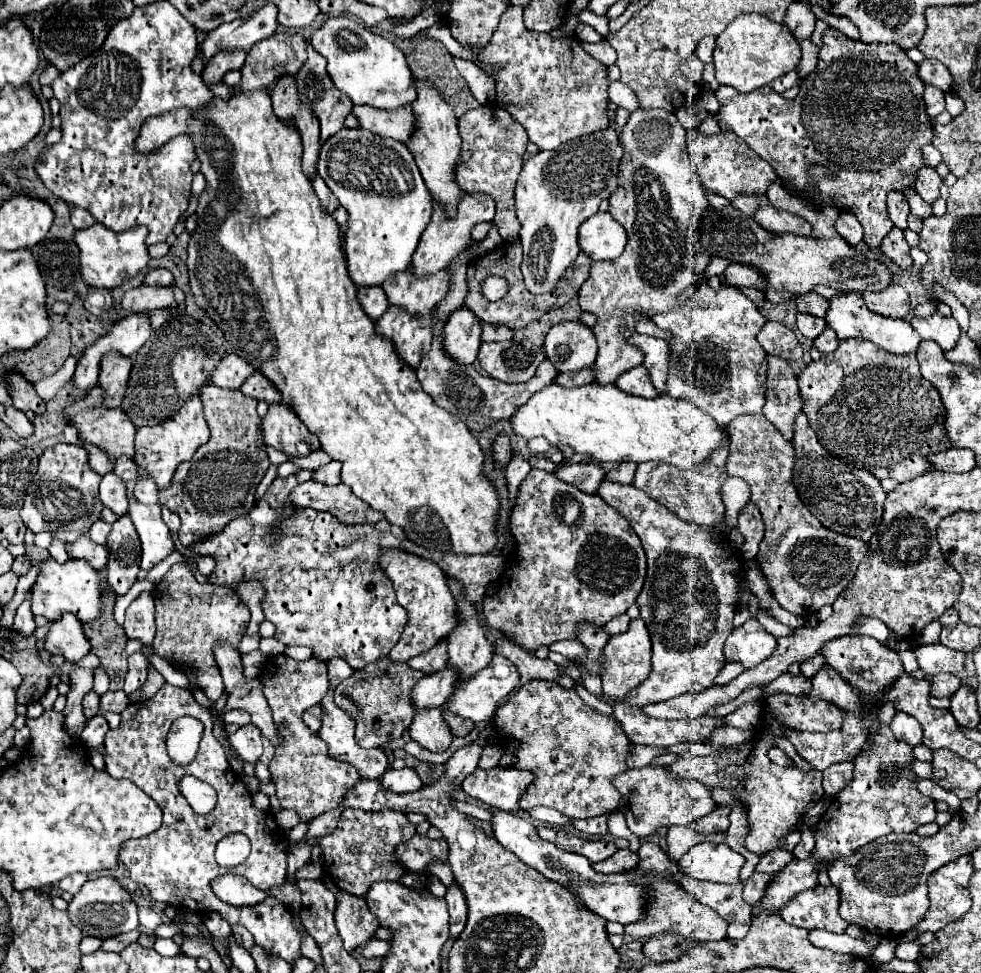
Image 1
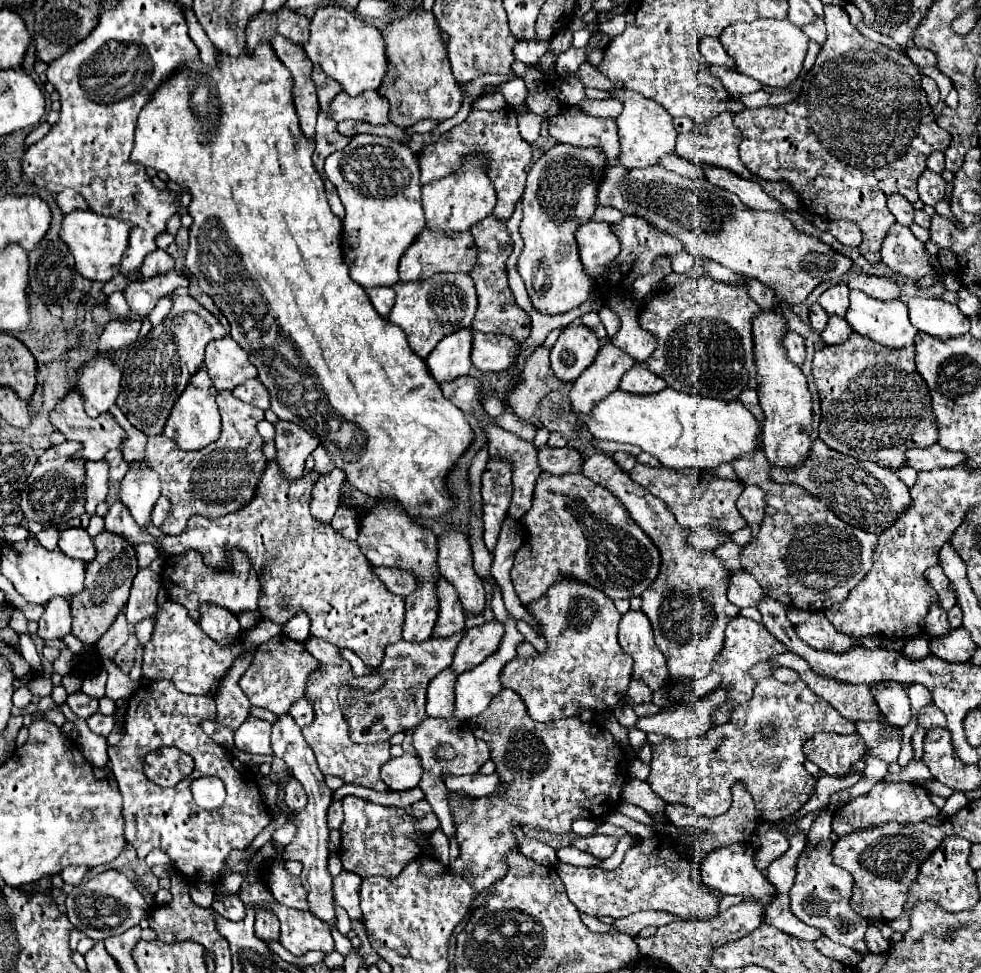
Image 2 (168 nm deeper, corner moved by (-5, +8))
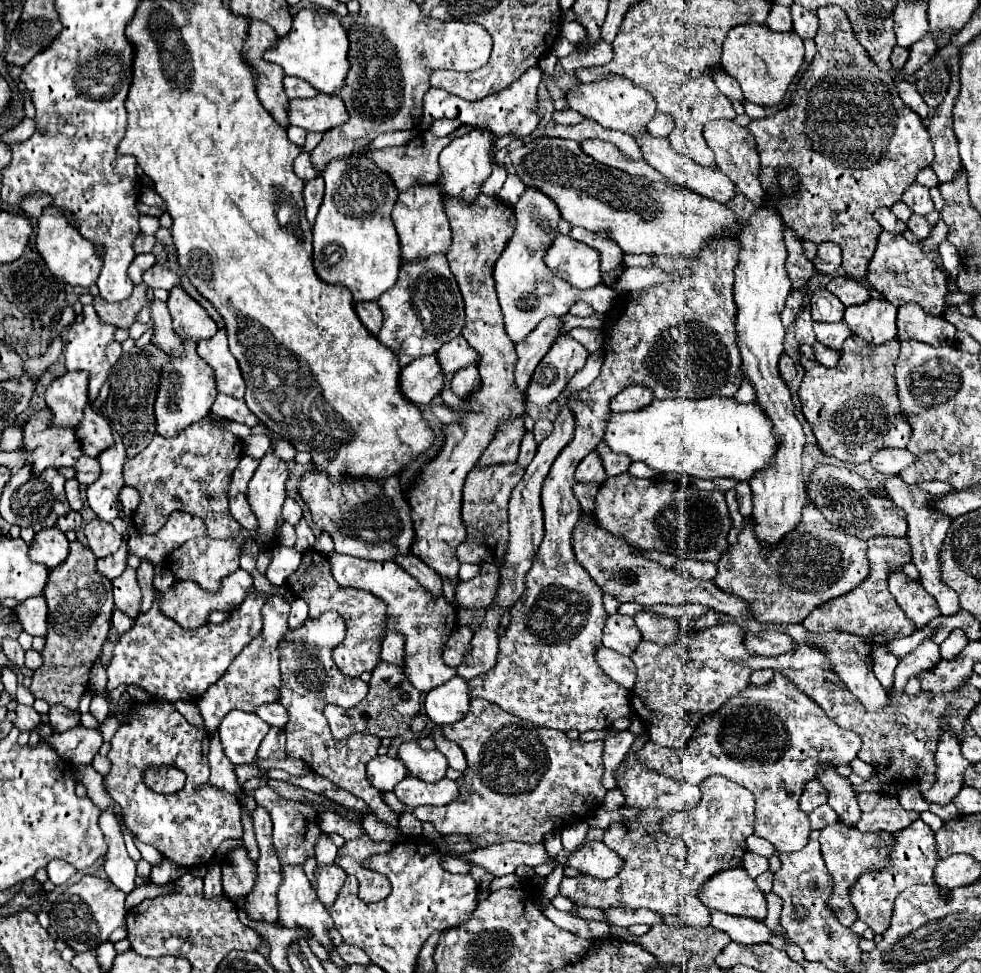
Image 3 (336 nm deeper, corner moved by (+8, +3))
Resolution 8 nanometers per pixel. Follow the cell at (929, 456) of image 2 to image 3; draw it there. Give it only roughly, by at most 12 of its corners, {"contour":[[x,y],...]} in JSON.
{"contour":[[882,448],[870,460],[876,472],[900,474],[914,454]]}

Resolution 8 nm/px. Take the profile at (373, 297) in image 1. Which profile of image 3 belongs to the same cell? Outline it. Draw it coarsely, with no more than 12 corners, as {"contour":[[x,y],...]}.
{"contour":[[376,302],[354,306],[360,322],[376,336],[382,326]]}

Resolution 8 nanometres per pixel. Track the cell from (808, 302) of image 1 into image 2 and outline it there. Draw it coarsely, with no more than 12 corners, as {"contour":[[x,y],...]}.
{"contour":[[829,287],[819,297],[819,305],[829,315],[847,311],[849,287]]}

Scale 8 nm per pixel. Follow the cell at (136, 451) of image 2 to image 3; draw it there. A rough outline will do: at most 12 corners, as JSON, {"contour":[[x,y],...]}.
{"contour":[[107,380],[98,400],[86,406],[74,426],[76,442],[86,456],[98,456],[112,442],[106,418],[94,414],[109,392]]}

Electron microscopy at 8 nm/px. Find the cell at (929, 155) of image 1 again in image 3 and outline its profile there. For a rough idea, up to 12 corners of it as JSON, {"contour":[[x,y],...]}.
{"contour":[[932,168],[922,170],[916,182],[934,188],[938,186],[938,176]]}

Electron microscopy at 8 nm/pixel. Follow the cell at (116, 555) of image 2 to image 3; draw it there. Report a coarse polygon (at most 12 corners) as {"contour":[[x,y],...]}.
{"contour":[[84,544],[44,588],[44,664],[30,692],[80,712],[114,610]]}

